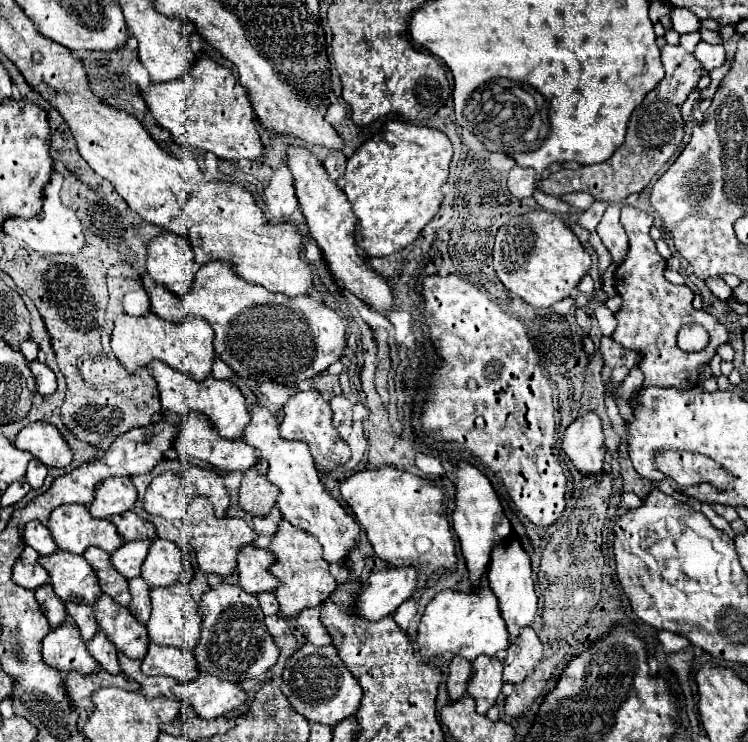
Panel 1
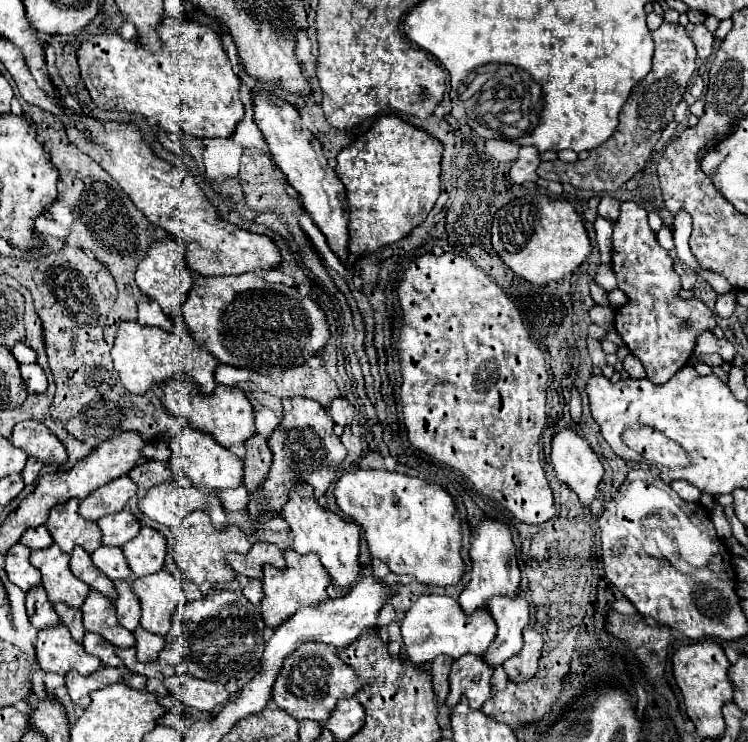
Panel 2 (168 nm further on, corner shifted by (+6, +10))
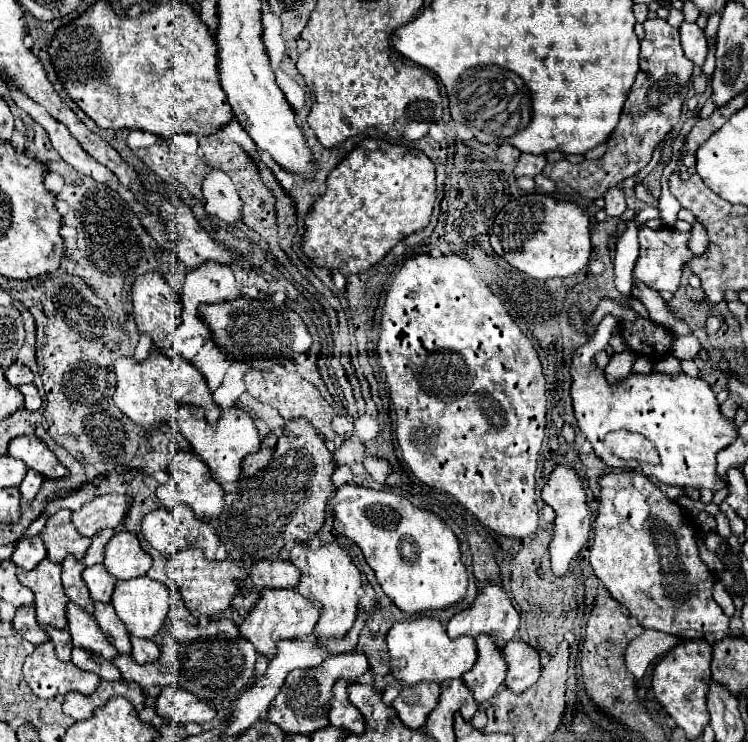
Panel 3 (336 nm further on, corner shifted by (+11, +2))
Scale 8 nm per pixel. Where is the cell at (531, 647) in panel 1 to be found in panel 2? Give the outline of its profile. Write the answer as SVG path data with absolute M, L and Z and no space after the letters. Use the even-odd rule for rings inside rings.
M528 626L524 630L524 648L514 658L510 658L510 662L506 662L506 666L504 666L508 678L514 682L530 680L534 676L534 672L538 670L542 646L544 646L542 634L538 634L532 626Z

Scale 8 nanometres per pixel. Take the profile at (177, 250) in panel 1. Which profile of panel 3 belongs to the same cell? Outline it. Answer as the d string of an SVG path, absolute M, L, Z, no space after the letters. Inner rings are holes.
M151 270L143 276L137 276L131 292L133 292L133 316L137 322L137 328L141 332L151 334L155 348L161 348L161 340L181 324L181 312L183 312L181 296L173 292L173 288L169 286L161 270Z

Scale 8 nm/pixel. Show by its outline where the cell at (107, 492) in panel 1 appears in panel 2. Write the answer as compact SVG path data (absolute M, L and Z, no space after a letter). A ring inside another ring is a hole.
M128 476L116 478L114 482L108 482L106 486L94 490L94 494L90 494L86 500L82 500L78 514L86 520L96 522L102 516L124 510L124 506L134 494L136 494L136 486Z

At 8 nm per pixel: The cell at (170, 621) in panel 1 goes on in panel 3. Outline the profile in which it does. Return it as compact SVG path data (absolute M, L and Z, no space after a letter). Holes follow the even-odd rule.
M149 576L119 580L115 586L111 604L115 606L117 616L125 622L129 634L141 636L141 638L153 638L161 630L169 612L169 588L163 582L151 580Z

